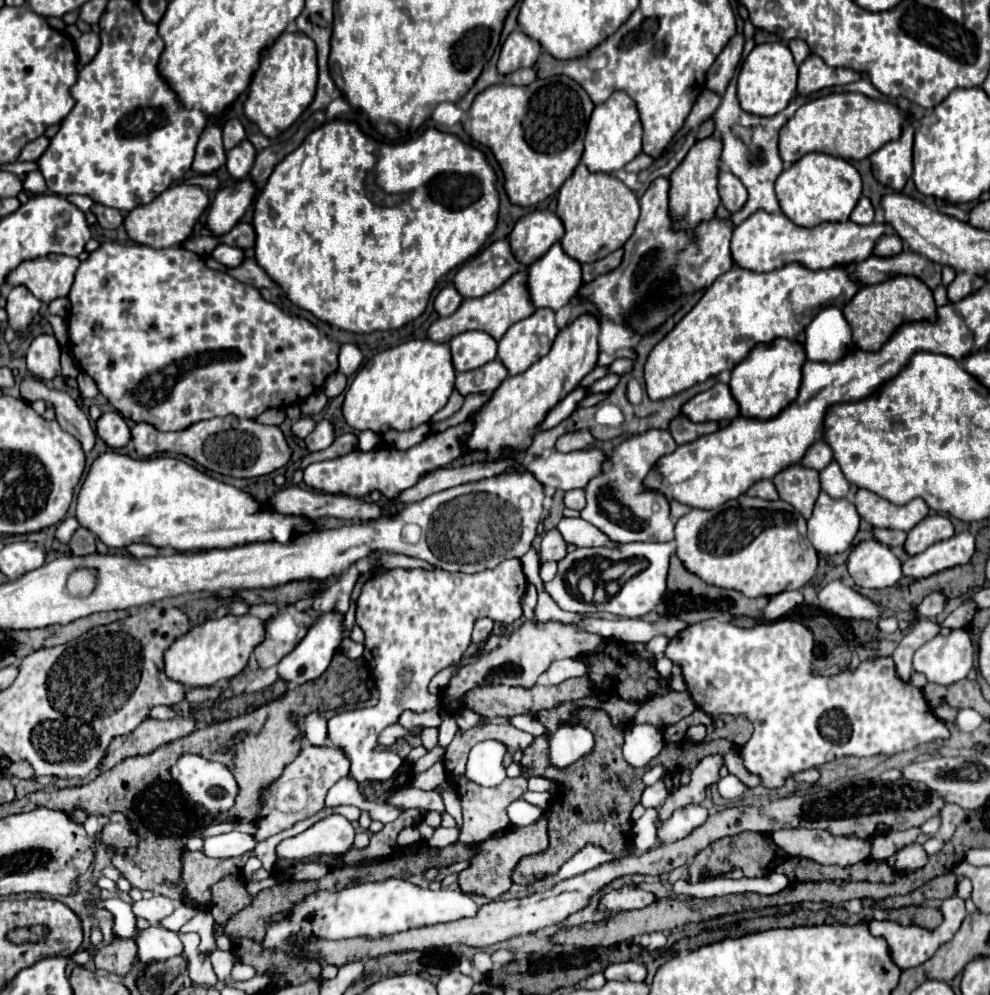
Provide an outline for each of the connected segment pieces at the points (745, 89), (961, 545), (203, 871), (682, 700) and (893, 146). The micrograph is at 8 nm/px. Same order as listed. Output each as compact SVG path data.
M762 43L752 49L752 53L742 63L738 73L738 101L746 113L772 117L786 109L790 99L796 95L796 77L798 67L792 59L792 53L786 43Z
M964 531L950 539L934 543L932 547L914 557L908 557L908 561L902 565L902 573L914 579L930 577L944 569L966 565L972 553L974 553L974 537L972 533Z
M184 853L182 855L182 883L184 883L184 901L190 907L202 907L208 905L212 899L210 887L224 879L226 875L240 873L244 863L248 861L250 853L242 857L230 857L230 859L210 859L204 853Z
M668 693L660 697L650 697L640 703L638 713L634 715L634 723L678 723L680 719L688 717L696 709L692 697L684 693Z
M904 127L898 141L890 141L882 149L870 155L872 173L882 183L900 191L912 175L912 141L914 129Z

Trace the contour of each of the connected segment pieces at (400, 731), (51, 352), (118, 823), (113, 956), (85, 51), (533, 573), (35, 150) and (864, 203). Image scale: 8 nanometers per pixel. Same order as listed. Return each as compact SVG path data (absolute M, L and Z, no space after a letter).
M390 725L388 729L384 729L384 733L380 733L380 743L396 743L398 737L406 737L408 729L404 729L402 725Z
M38 335L32 339L28 353L28 371L38 379L54 379L60 375L60 345L54 335Z
M114 813L110 817L110 823L102 831L102 839L106 845L112 845L116 849L136 845L136 833L128 829L128 819L122 813Z
M114 939L112 945L98 949L98 953L94 955L96 969L114 973L118 977L128 975L134 959L136 959L136 943L132 939Z
M84 33L78 41L76 41L76 51L78 51L78 65L80 67L84 67L84 65L88 65L92 59L94 59L94 55L98 53L98 49L100 49L100 37L98 37L98 33Z
M532 547L520 561L522 561L522 567L524 567L524 575L526 575L526 579L528 579L532 585L536 585L536 587L540 589L540 585L542 585L542 579L540 579L540 575L538 575L540 557L538 557L536 549Z
M38 137L38 139L30 141L24 147L24 151L20 155L20 161L38 161L42 157L42 153L48 149L48 145L50 145L50 139L48 137Z
M862 197L862 199L858 201L858 205L854 207L854 211L852 211L852 215L850 215L850 221L858 223L858 225L870 225L870 223L874 221L874 207L872 207L870 199Z

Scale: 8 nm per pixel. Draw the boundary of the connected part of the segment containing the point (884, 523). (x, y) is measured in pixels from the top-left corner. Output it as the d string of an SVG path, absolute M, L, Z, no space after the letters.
M860 489L856 493L854 505L864 521L872 527L886 527L886 529L900 529L910 531L916 523L920 523L928 513L928 505L922 499L914 499L908 505L892 505L890 501L882 499L880 495Z

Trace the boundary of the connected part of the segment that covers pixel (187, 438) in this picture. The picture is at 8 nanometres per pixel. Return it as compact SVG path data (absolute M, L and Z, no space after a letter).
M232 415L198 421L192 427L174 433L162 433L154 429L150 423L136 423L132 427L132 441L140 457L150 457L164 451L180 453L194 459L208 471L216 471L220 475L230 475L230 477L268 475L286 465L290 459L290 449L278 427L262 425L254 419L238 419Z

